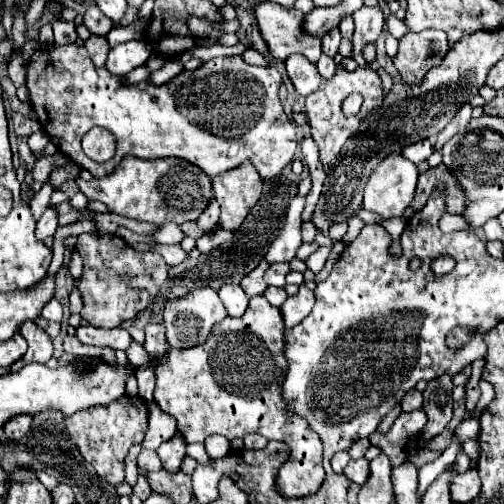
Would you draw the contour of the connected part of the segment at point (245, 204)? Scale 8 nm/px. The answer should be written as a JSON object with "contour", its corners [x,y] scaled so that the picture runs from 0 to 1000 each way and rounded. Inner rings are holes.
{"contour":[[[498,323],[423,351],[423,387],[438,411],[438,454],[466,458],[518,391],[518,351]]]}

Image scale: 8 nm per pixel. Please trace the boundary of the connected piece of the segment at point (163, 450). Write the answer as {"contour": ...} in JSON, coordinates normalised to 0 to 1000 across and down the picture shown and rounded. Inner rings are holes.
{"contour":[[[343,867],[335,879],[323,879],[312,891],[312,903],[315,903],[327,935],[351,938],[351,935],[359,935],[359,915],[367,907],[367,875],[359,867]]]}

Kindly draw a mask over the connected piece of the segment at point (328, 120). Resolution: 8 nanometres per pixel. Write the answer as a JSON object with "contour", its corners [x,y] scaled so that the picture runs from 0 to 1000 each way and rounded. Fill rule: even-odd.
{"contour":[[[728,129],[728,141],[716,137],[716,133],[708,133],[708,137],[696,141],[696,145],[673,133],[669,145],[661,149],[661,157],[641,161],[637,173],[633,173],[621,188],[613,188],[613,192],[605,196],[605,224],[609,224],[609,232],[613,232],[617,272],[625,276],[629,292],[633,292],[633,308],[637,308],[641,327],[657,323],[657,319],[673,308],[673,300],[677,300],[677,292],[685,288],[692,264],[696,264],[696,260],[708,260],[712,240],[716,240],[716,236],[724,232],[724,224],[732,224],[748,204],[756,204],[756,196],[760,196],[756,153],[752,153],[752,145],[748,145],[744,137],[736,137],[732,129]],[[696,185],[716,185],[716,188],[720,188],[720,208],[716,208],[712,228],[704,228],[704,232],[685,232],[685,228],[677,224],[677,204],[681,204],[681,196],[685,196],[688,188],[696,188]]]}

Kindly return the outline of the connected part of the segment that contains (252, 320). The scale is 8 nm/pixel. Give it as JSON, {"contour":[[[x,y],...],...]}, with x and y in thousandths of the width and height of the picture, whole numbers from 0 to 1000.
{"contour":[[[522,585],[494,593],[490,617],[478,629],[446,629],[438,641],[431,641],[403,685],[375,688],[375,692],[335,692],[327,720],[315,720],[308,728],[308,744],[312,744],[308,796],[327,819],[351,831],[355,863],[371,879],[403,879],[423,859],[442,863],[458,875],[482,871],[490,859],[514,859],[526,871],[569,875],[577,887],[577,907],[565,915],[550,946],[550,958],[597,954],[597,938],[601,938],[601,962],[569,962],[569,982],[581,986],[581,982],[609,982],[613,974],[629,974],[629,966],[645,950],[645,935],[637,923],[641,879],[633,863],[613,847],[605,827],[569,819],[569,796],[562,792],[562,756],[569,744],[569,712],[562,704],[565,696],[562,657],[565,657],[562,625],[550,609],[534,605],[534,597]]]}

